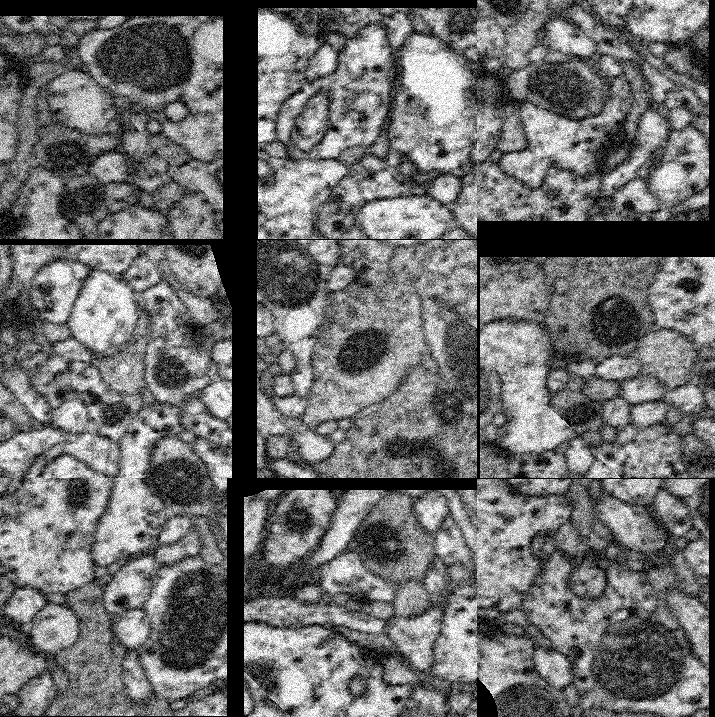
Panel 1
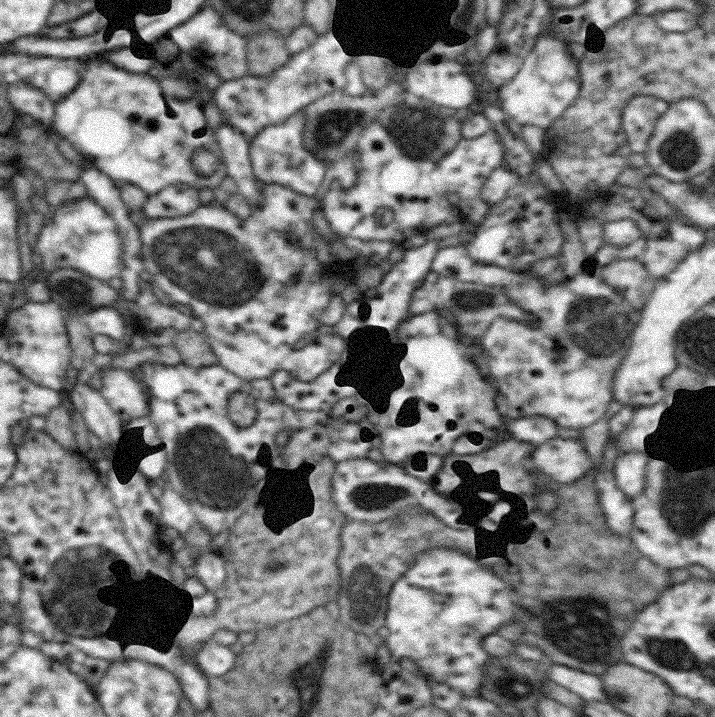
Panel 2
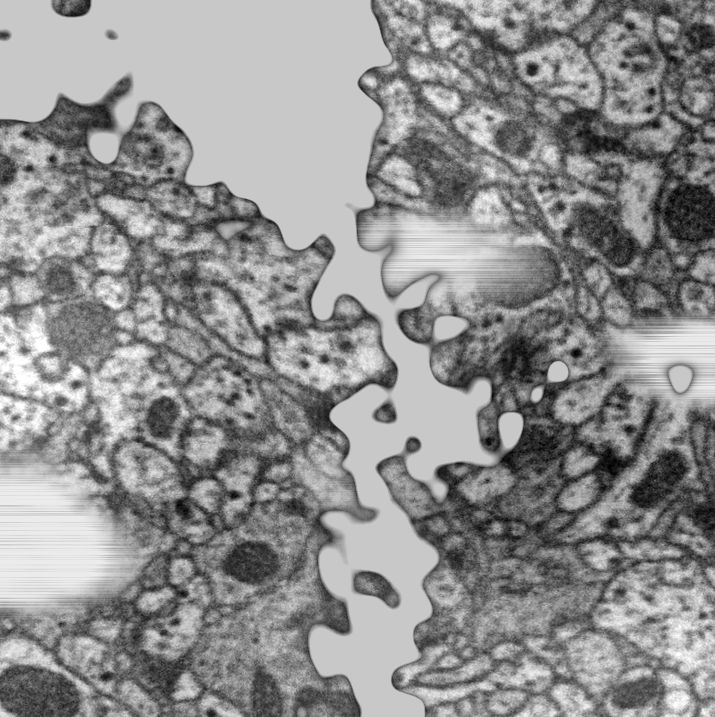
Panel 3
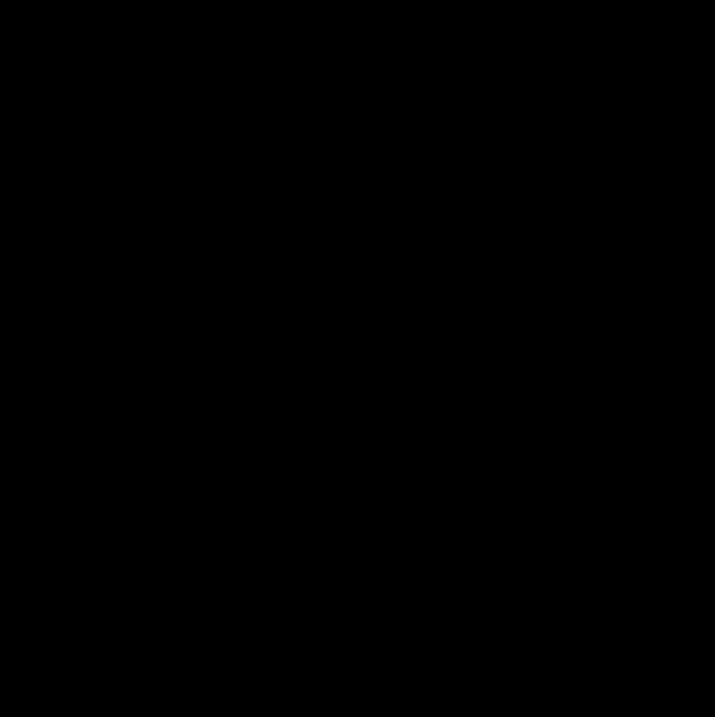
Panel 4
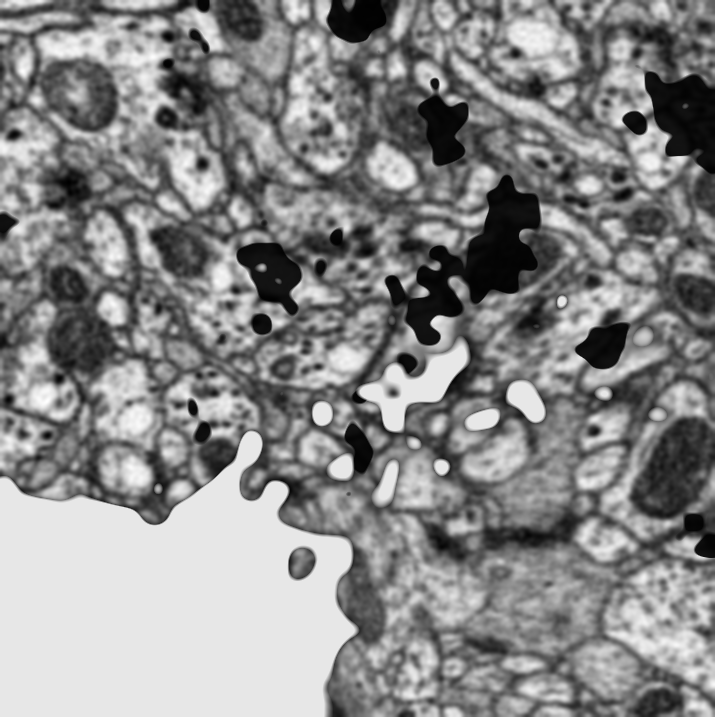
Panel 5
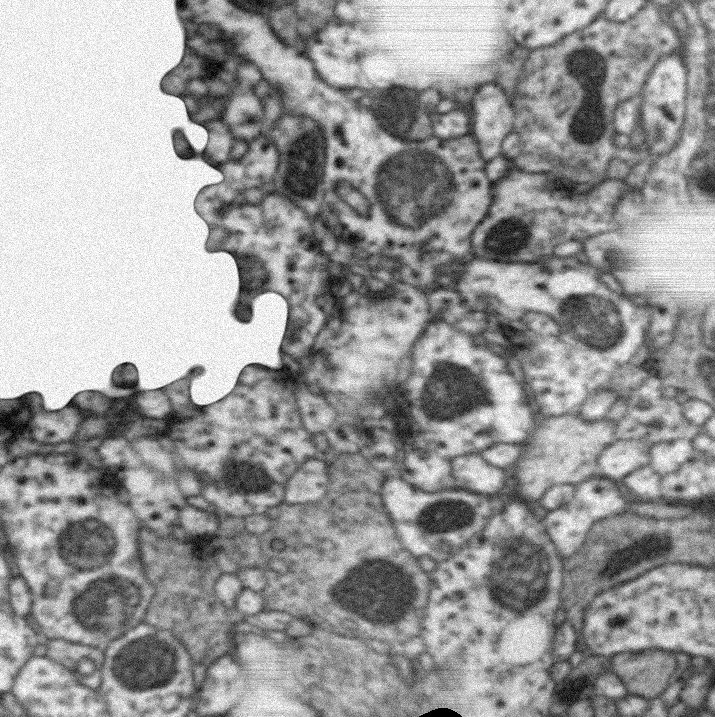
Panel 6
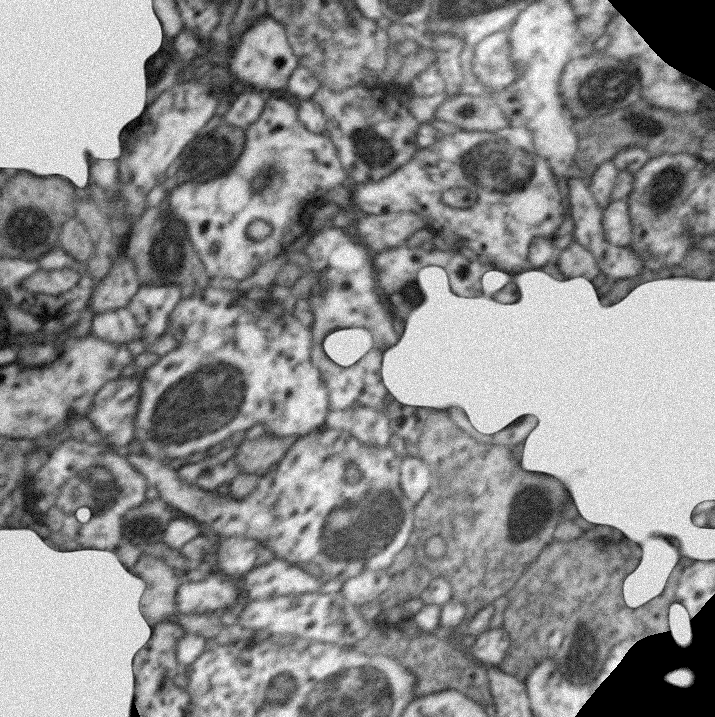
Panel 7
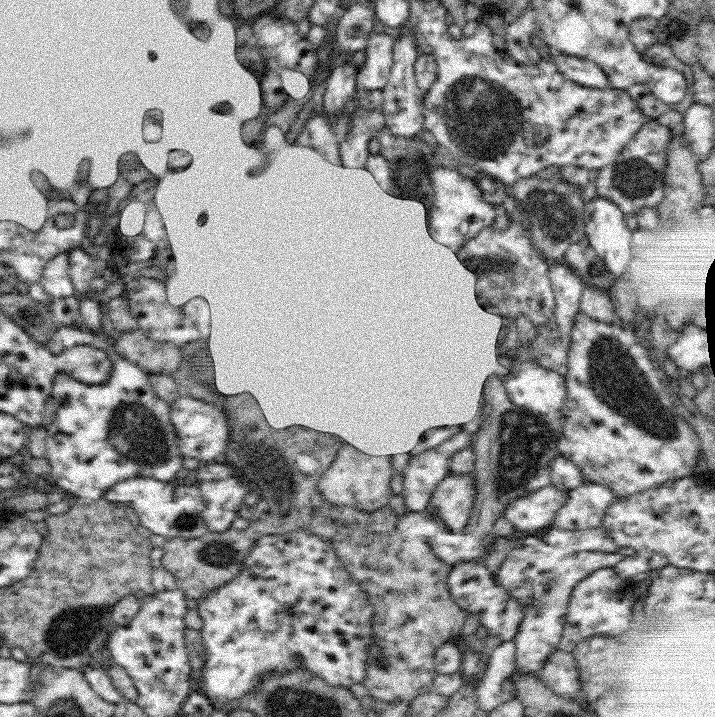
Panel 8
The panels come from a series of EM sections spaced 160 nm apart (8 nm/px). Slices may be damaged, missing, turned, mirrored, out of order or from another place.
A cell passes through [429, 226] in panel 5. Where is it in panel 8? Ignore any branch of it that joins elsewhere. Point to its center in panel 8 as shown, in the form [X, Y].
[355, 152]

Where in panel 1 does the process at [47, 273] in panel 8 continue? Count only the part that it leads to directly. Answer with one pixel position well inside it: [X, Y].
[113, 168]

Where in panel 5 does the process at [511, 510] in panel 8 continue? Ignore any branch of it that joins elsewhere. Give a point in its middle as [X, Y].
[599, 470]

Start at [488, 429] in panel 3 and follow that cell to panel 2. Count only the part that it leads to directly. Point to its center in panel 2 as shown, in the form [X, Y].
[539, 430]

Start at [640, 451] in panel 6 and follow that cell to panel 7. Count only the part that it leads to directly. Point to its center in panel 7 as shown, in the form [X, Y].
[578, 262]

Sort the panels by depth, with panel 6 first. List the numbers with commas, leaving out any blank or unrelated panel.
6, 7, 2, 1, 5, 3, 8

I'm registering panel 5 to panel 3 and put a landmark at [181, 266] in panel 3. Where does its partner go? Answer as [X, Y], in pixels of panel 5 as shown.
[176, 284]

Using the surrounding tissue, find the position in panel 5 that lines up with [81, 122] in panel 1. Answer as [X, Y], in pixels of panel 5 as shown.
[102, 262]

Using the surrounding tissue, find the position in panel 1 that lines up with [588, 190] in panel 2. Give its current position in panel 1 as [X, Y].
[32, 369]

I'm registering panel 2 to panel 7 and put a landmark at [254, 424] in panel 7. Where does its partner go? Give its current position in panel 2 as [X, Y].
[224, 325]

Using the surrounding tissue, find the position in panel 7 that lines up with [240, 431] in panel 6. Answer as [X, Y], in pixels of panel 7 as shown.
[333, 495]

